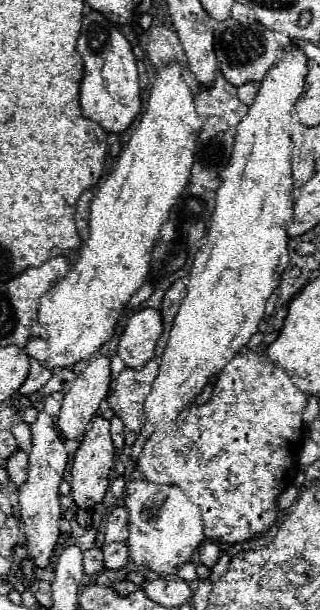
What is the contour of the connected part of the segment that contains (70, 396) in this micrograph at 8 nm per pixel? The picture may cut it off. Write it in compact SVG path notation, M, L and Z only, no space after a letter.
M97 355L75 381L69 383L65 391L61 413L59 413L59 429L65 437L81 435L91 419L97 415L99 403L109 395L111 387L111 359L107 355Z

